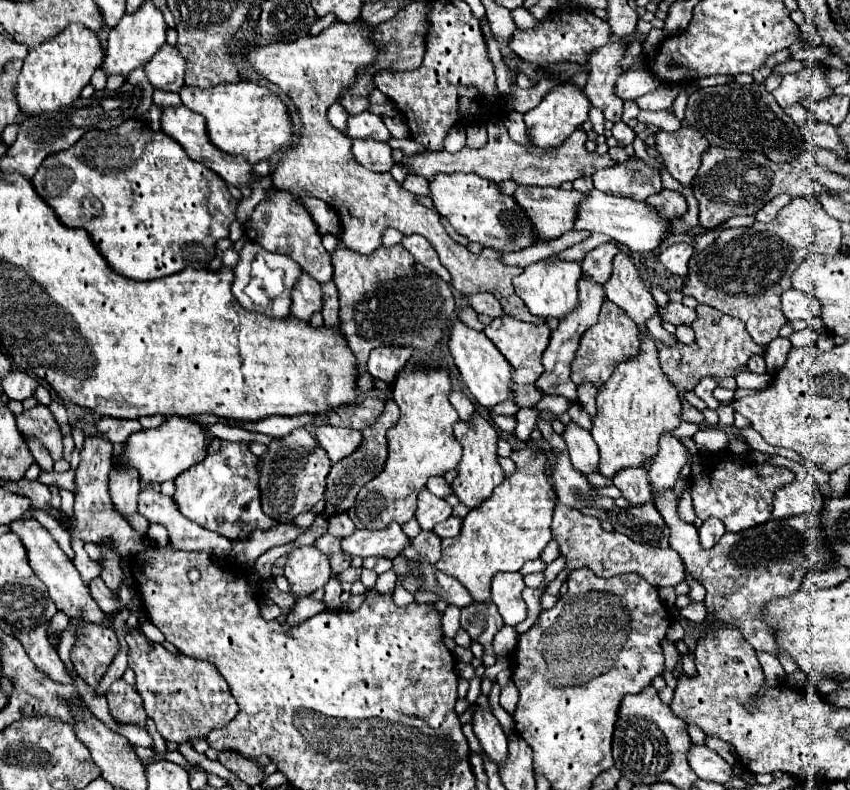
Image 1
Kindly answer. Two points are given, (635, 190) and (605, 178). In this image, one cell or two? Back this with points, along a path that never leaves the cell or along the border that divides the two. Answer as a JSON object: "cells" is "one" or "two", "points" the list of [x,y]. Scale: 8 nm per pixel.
{"cells":"one","points":[[621,182]]}

